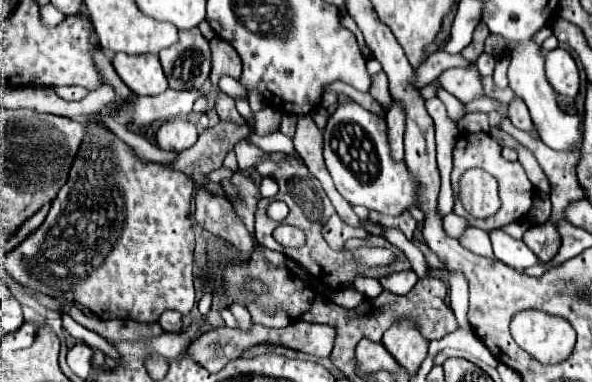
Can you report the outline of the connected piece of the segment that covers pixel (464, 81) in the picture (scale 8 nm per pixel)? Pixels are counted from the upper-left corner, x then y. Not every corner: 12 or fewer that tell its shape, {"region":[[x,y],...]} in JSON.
{"region":[[476,64],[440,74],[462,104],[486,98]]}

